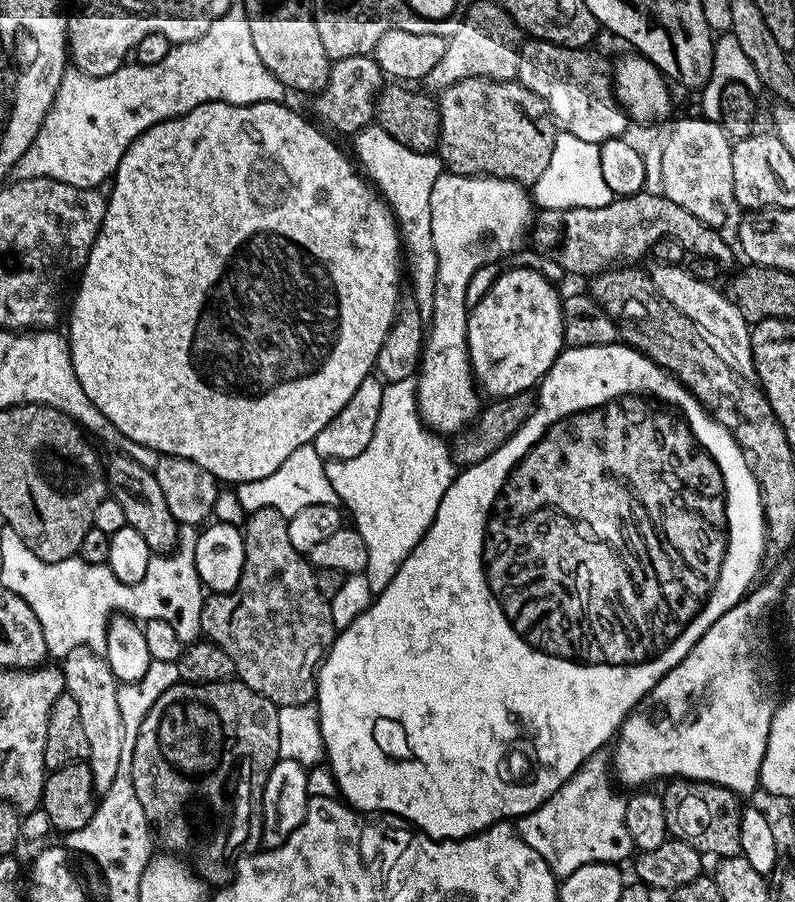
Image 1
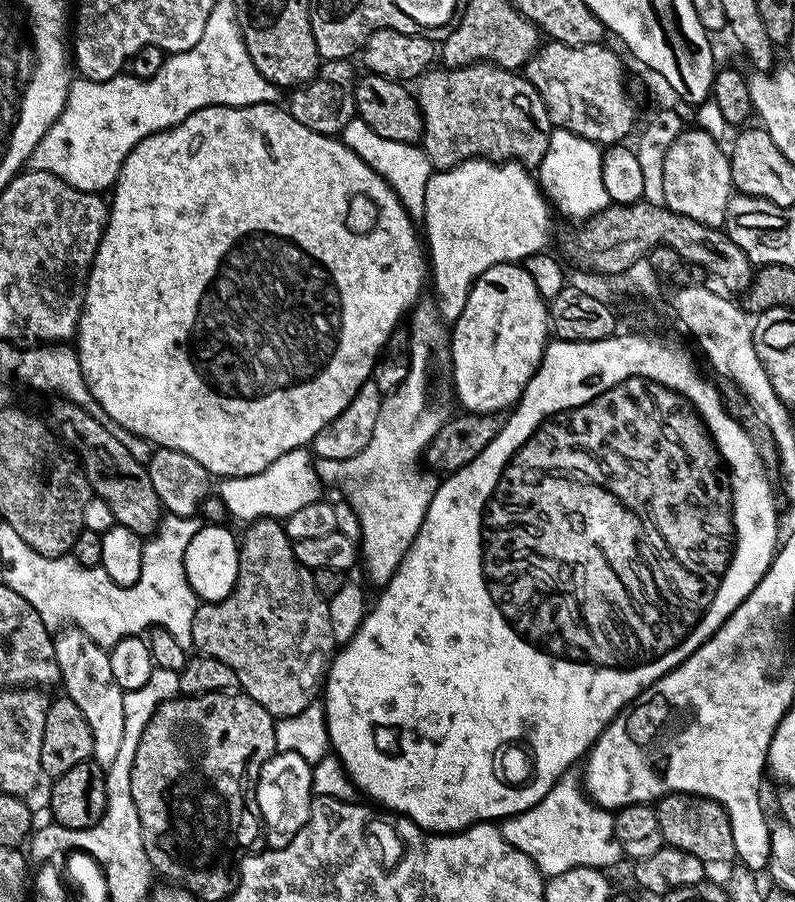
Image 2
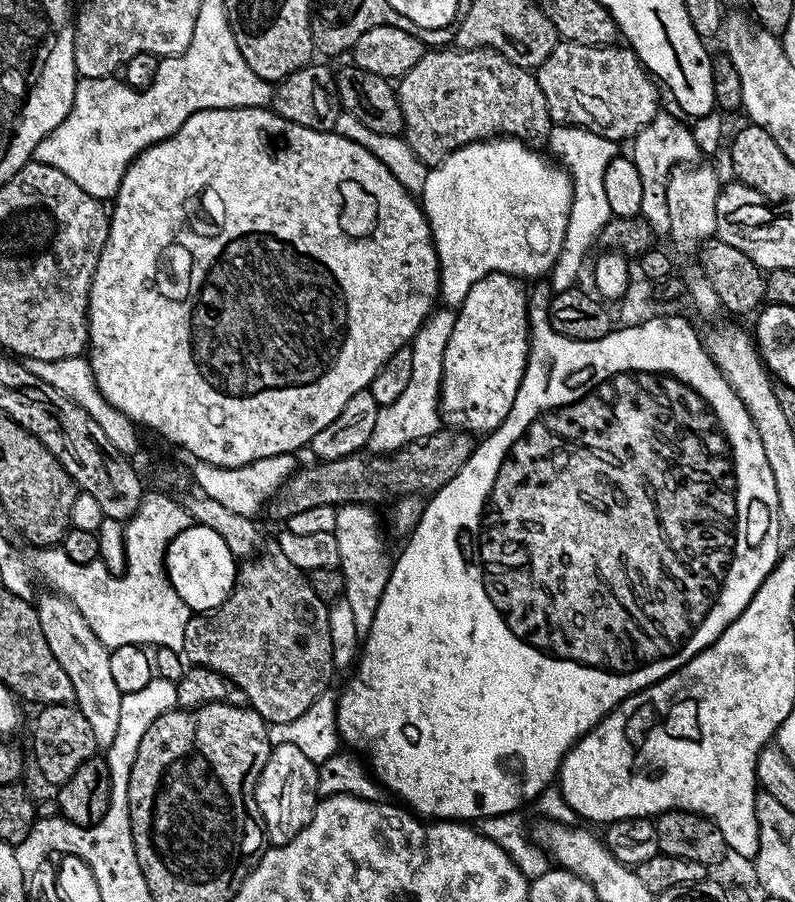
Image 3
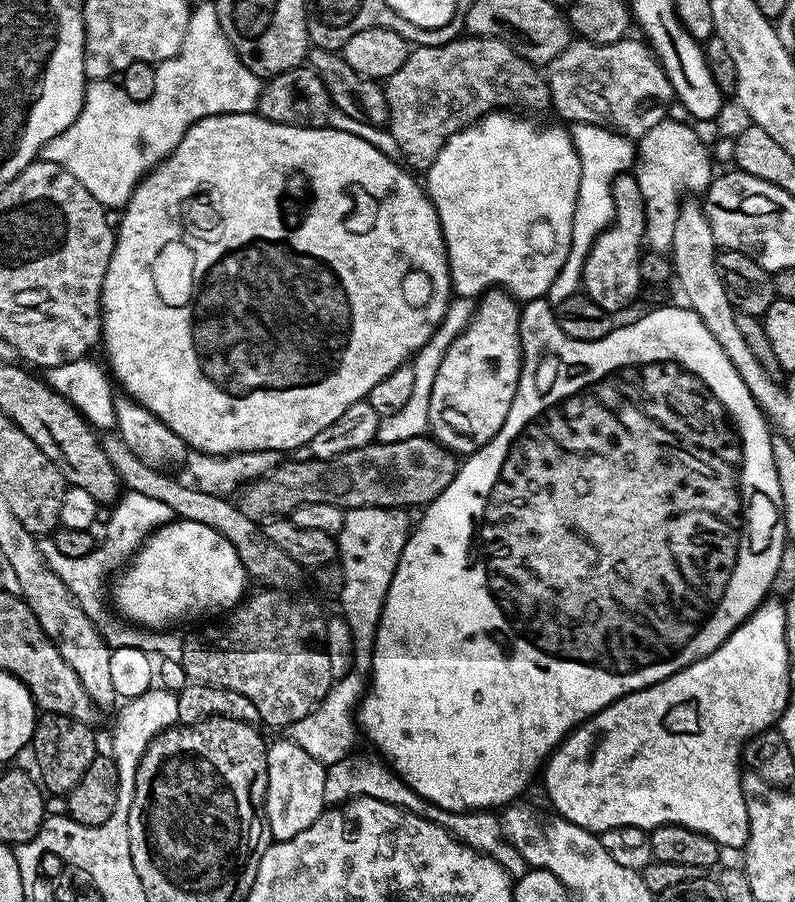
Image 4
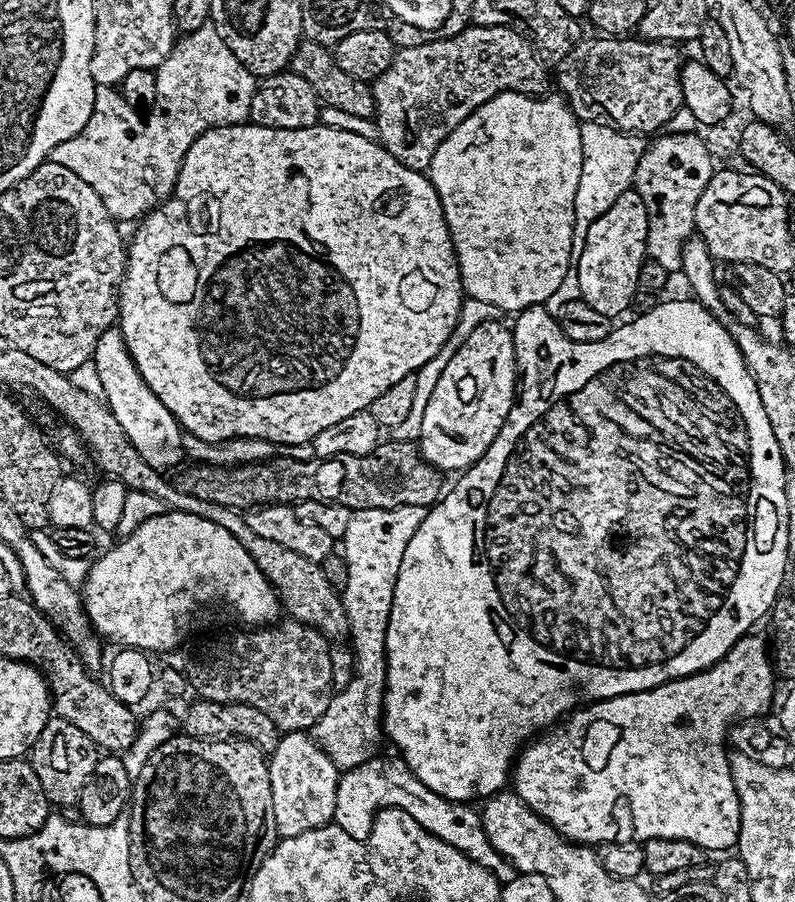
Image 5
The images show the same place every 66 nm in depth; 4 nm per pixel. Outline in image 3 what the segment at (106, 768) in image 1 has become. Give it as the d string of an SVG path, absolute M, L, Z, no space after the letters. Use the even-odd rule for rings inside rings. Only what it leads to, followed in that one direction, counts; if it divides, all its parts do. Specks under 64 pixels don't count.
M44 590L34 607L38 614L38 622L42 622L42 634L46 634L46 643L54 658L58 658L58 666L66 670L66 678L70 678L70 686L74 686L74 701L82 714L86 714L86 722L90 722L90 730L94 730L97 749L107 750L118 735L118 717L122 715L122 693L114 683L110 671L109 649L98 642L94 630L82 618L82 614L67 598L51 590Z

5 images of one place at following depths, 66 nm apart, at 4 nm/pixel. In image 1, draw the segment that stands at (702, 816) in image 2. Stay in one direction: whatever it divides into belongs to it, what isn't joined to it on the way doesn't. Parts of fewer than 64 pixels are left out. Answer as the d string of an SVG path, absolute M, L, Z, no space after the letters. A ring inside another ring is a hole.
M672 778L663 785L662 795L666 806L666 826L671 839L681 840L705 857L739 856L741 797L729 788L707 784L704 780Z

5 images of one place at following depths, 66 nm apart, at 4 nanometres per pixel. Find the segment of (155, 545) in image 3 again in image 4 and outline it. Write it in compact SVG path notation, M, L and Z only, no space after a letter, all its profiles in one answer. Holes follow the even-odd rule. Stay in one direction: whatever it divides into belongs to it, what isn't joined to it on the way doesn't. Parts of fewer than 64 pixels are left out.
M125 491L109 512L112 513L109 514L108 525L104 528L104 540L102 536L98 546L90 554L86 554L86 558L62 558L55 539L52 538L40 540L42 554L48 565L54 570L54 574L58 574L58 578L62 578L62 582L68 587L80 609L90 617L92 623L100 631L100 635L103 636L109 648L140 648L149 654L161 652L162 655L169 656L172 662L179 661L184 642L179 635L176 637L172 633L175 631L145 630L139 626L129 626L119 619L111 620L108 617L108 608L104 605L106 585L109 583L108 571L111 570L112 564L118 563L119 560L127 561L135 556L140 551L140 547L144 545L144 541L156 529L172 523L174 517L170 506L166 506L166 502L158 502L158 498L148 497L147 494Z

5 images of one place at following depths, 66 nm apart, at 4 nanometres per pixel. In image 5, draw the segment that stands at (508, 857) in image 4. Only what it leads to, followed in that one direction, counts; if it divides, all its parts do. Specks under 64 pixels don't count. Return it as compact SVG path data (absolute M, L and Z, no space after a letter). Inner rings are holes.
M374 755L366 762L353 768L343 769L339 773L332 820L342 830L346 830L350 838L365 840L370 834L372 819L377 812L382 808L397 808L410 814L410 818L414 818L418 826L442 838L442 842L454 846L462 854L466 854L466 858L481 864L487 872L491 872L500 881L501 885L508 884L518 875L511 862L499 856L486 838L484 821L481 813L477 809L476 812L472 809L475 807L434 794L434 790L418 782L416 775L405 766L403 760L399 758L391 760L390 757L384 755Z

